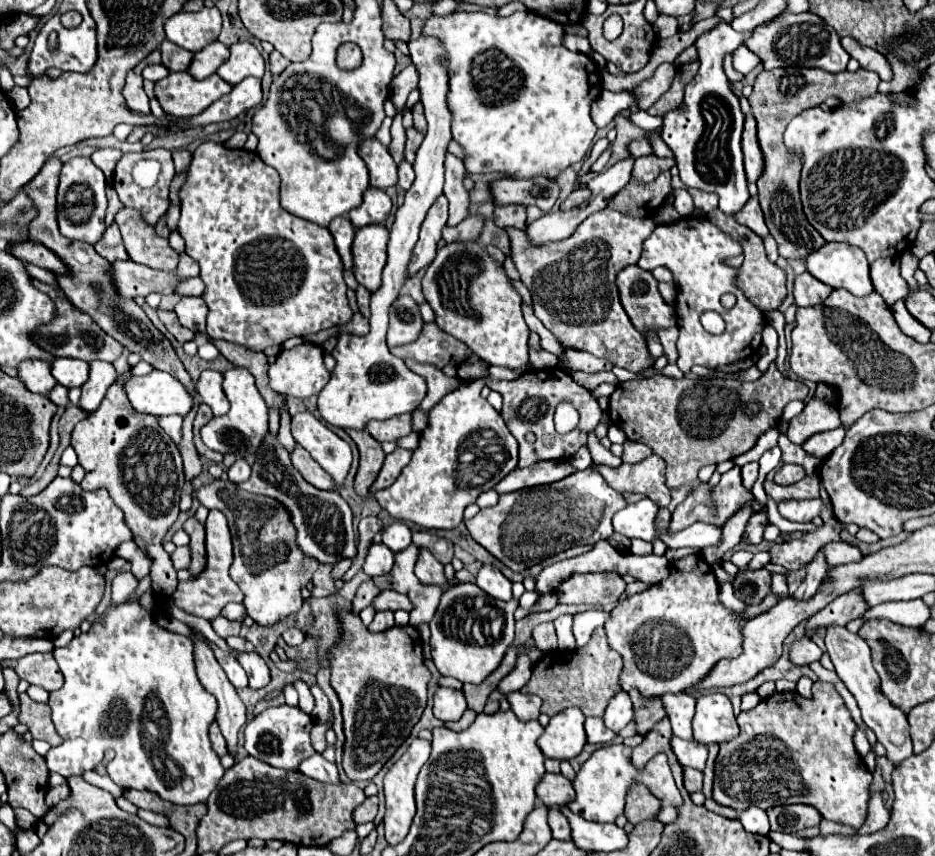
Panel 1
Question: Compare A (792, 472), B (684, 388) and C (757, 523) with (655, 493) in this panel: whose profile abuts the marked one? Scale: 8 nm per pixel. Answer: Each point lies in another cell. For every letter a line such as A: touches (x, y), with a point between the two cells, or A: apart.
A: apart
B: touches (665, 469)
C: apart

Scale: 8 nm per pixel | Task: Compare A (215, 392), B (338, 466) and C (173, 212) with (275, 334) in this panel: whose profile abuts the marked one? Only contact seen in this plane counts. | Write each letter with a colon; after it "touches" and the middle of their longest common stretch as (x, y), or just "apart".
A: apart
B: apart
C: touches (179, 216)

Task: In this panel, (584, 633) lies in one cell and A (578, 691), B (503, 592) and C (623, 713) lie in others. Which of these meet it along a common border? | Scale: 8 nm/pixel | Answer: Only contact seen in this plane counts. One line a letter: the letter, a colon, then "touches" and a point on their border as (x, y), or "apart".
A: touches (590, 636)
B: apart
C: apart

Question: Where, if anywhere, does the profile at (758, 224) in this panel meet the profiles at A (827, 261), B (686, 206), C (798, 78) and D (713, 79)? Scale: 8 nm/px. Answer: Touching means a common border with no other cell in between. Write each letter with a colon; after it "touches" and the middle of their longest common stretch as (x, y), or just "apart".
A: apart
B: apart
C: touches (763, 215)
D: touches (744, 205)

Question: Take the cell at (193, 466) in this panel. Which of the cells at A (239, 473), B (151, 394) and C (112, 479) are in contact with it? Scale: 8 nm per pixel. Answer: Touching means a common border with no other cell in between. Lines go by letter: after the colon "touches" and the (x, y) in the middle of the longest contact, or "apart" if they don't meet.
A: apart
B: touches (190, 409)
C: touches (182, 464)

